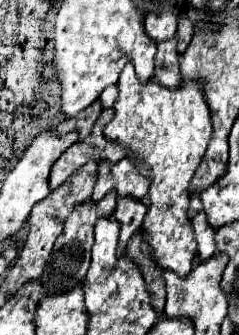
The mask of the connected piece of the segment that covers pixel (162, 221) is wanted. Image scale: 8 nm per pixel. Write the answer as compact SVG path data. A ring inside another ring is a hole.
M127 64L119 76L119 82L117 82L119 94L113 104L115 116L103 130L103 136L109 142L119 144L127 150L127 158L137 162L143 176L151 176L151 184L149 184L149 192L147 192L149 210L143 218L139 232L145 234L143 240L151 246L151 258L155 260L155 264L161 270L171 270L181 278L185 278L191 272L193 258L197 254L195 236L191 230L191 222L187 218L187 206L189 206L187 186L189 186L205 150L207 150L207 144L209 144L211 132L213 132L211 116L207 112L207 102L203 98L203 92L199 90L199 86L201 86L201 82L187 82L179 90L167 90L151 80L141 84L139 78L135 76L131 64Z

